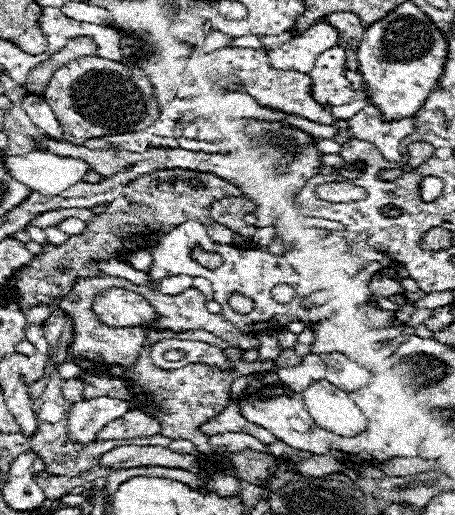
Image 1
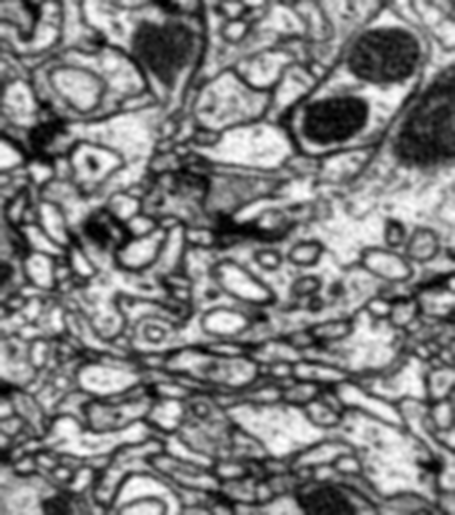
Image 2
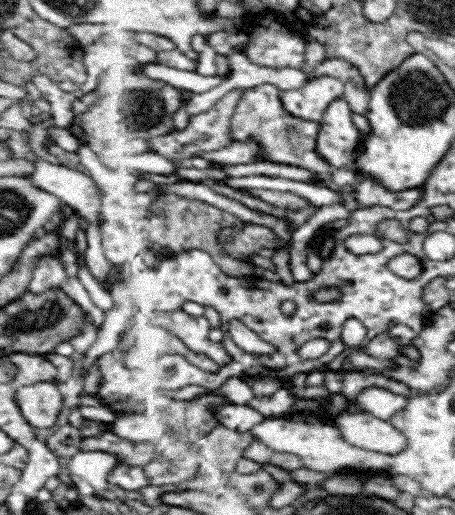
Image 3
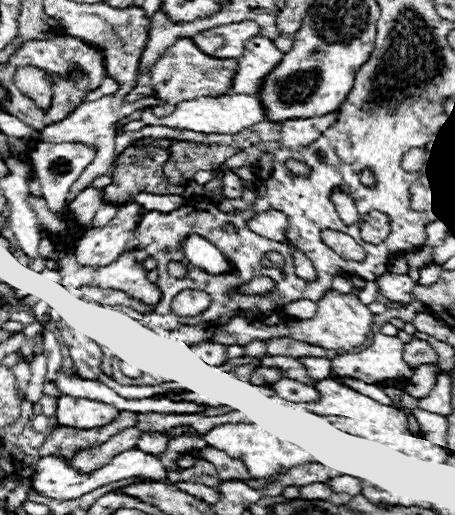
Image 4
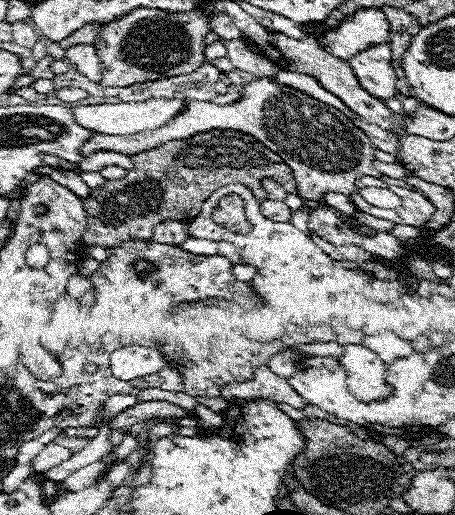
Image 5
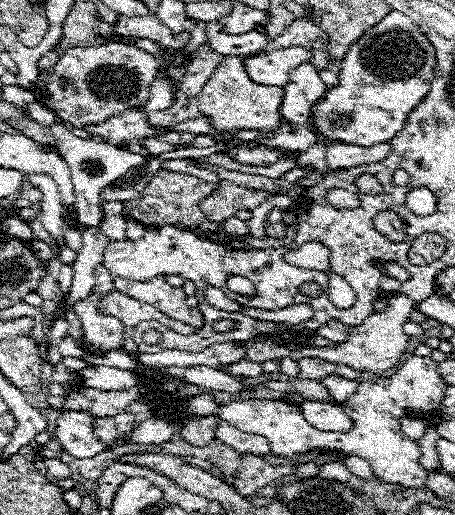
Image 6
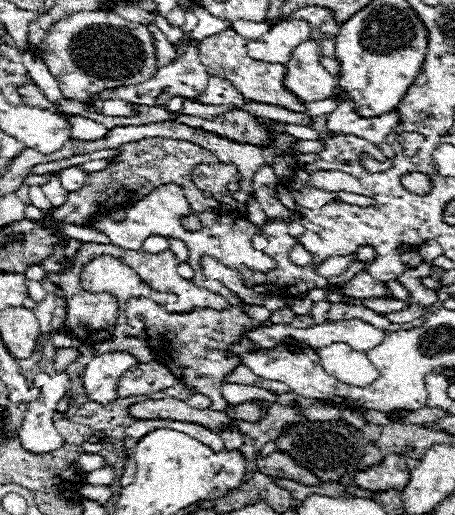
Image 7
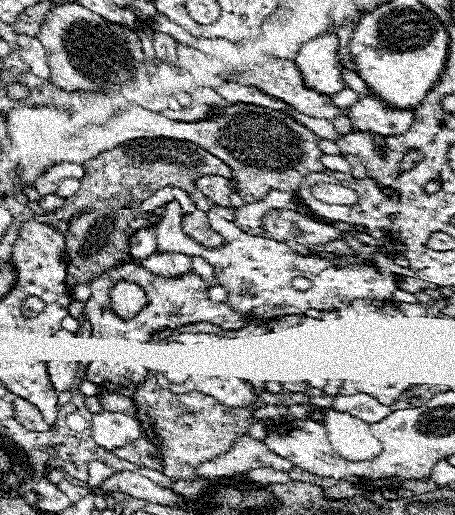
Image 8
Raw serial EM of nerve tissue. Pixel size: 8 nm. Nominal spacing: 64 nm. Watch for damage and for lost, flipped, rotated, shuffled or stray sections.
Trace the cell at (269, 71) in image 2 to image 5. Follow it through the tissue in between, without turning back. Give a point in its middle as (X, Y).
(366, 27)

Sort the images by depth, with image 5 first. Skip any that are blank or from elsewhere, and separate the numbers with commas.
5, 8, 1, 7, 3, 6, 4, 2

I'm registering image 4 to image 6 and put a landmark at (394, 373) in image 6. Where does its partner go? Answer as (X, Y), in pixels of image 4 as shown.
(365, 350)

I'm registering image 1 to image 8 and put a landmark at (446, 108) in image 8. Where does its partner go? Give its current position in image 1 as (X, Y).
(451, 110)

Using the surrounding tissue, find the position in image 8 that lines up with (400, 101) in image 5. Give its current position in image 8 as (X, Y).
(354, 89)

